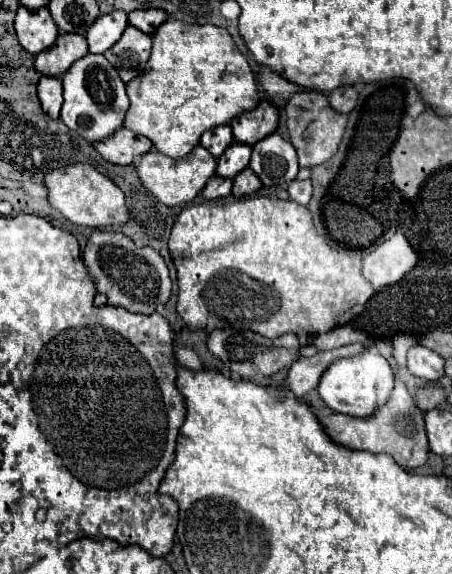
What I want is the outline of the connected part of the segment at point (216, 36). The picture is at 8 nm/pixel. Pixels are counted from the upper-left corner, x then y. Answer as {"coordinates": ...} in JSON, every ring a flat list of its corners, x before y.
{"coordinates":[[168,20,152,40,152,54,144,72,126,84,130,108,124,128,150,138,158,152,184,158,206,130,230,124,232,118,260,104,250,64,226,28]]}

